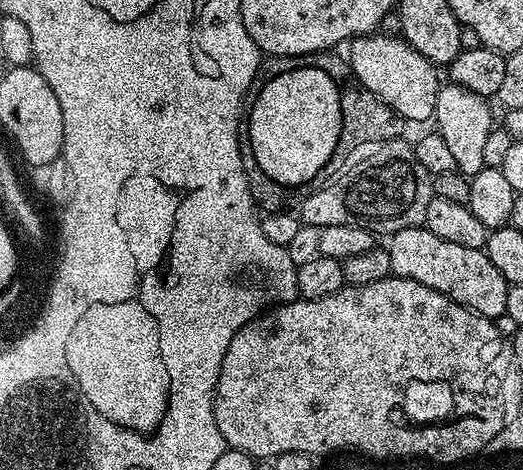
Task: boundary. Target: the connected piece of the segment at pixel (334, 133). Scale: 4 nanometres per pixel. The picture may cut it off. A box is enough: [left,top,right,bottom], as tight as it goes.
[245,66,341,185]

